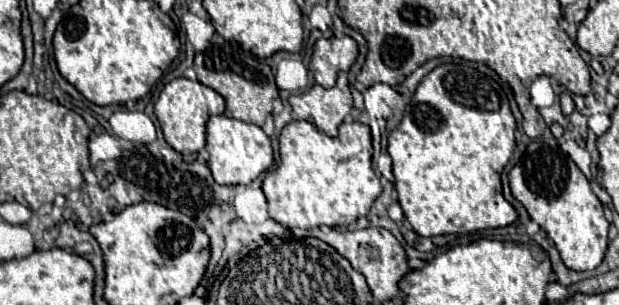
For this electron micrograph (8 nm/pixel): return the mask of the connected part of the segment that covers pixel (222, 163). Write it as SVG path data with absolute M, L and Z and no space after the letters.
M210 116L208 120L208 142L206 150L210 154L208 166L218 184L252 184L262 172L274 164L274 154L270 138L256 124L248 124L228 116Z

